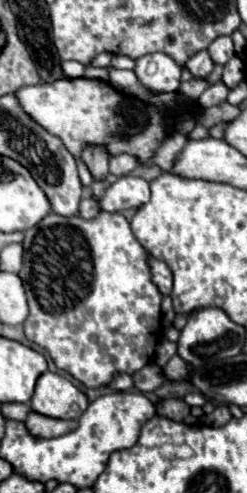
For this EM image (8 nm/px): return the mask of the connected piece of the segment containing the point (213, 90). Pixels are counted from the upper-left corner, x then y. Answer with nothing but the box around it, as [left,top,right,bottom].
[198,81,229,108]

